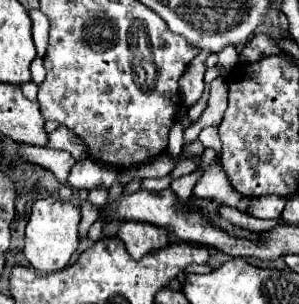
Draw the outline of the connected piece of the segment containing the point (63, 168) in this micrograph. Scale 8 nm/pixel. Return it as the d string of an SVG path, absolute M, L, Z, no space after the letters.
M18 145L20 157L28 163L40 165L56 175L56 179L62 185L68 185L68 175L76 159L68 151L60 149L48 149L48 147L36 147L36 145Z

